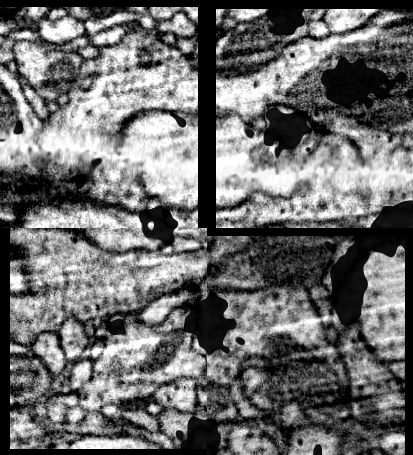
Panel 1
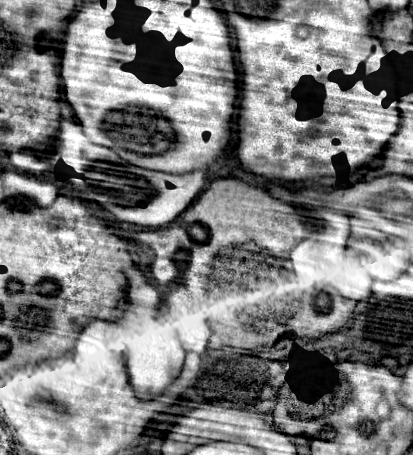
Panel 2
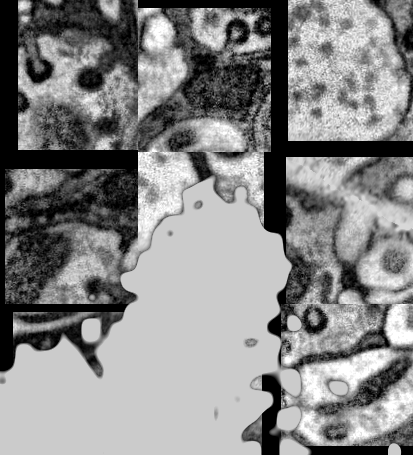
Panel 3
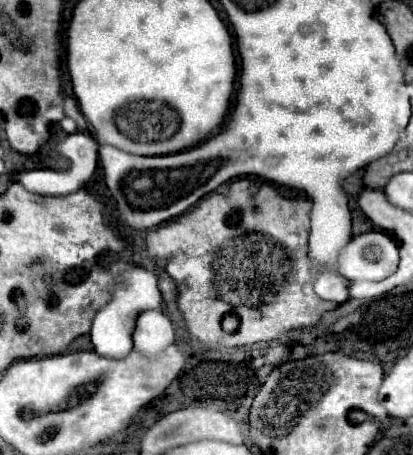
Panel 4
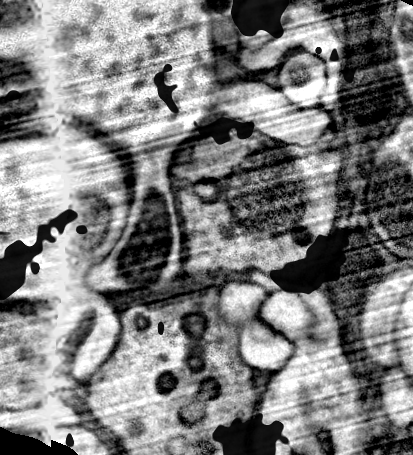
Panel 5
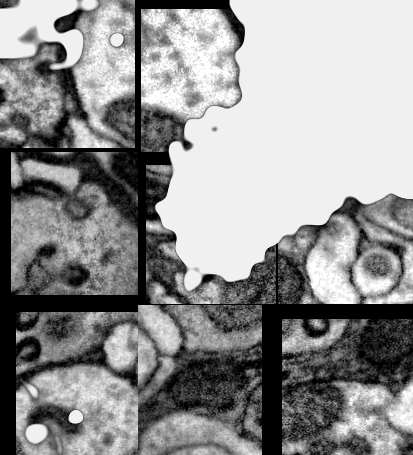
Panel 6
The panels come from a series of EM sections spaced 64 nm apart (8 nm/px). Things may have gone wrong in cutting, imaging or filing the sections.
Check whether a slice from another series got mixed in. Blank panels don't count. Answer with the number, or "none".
1

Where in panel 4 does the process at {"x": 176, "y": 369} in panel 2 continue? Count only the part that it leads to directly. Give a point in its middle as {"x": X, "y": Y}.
{"x": 153, "y": 333}

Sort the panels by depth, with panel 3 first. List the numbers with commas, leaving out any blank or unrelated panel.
3, 4, 5, 6, 2

